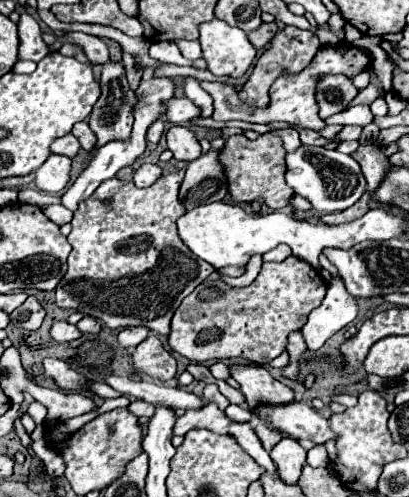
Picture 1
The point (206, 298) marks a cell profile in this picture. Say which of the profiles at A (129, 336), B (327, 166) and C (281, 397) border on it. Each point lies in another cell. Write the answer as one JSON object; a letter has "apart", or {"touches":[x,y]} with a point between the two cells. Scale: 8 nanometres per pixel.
{"A":"apart","B":"apart","C":{"touches":[257,365]}}

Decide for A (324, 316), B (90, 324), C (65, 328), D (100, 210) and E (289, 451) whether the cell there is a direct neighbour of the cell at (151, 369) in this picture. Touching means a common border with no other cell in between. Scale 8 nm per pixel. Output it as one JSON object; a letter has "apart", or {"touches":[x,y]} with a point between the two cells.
{"A":"apart","B":"apart","C":"apart","D":{"touches":[155,333]},"E":"apart"}

